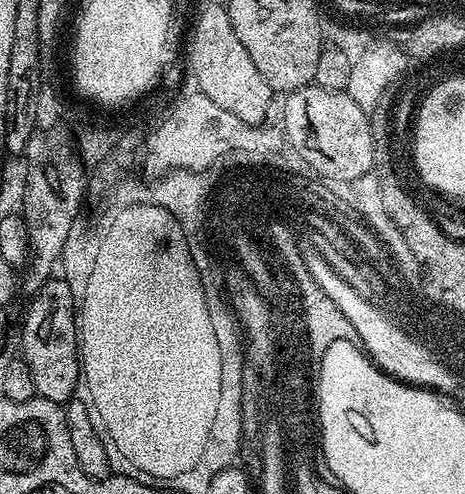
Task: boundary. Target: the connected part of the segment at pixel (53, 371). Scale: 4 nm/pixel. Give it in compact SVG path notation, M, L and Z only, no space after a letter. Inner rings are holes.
M70 280L46 281L30 301L31 306L23 317L21 357L29 363L29 371L33 371L33 387L36 394L63 405L76 396L75 388L80 388L81 385L81 366L77 363L77 351L73 348L77 342L73 340L75 303Z

